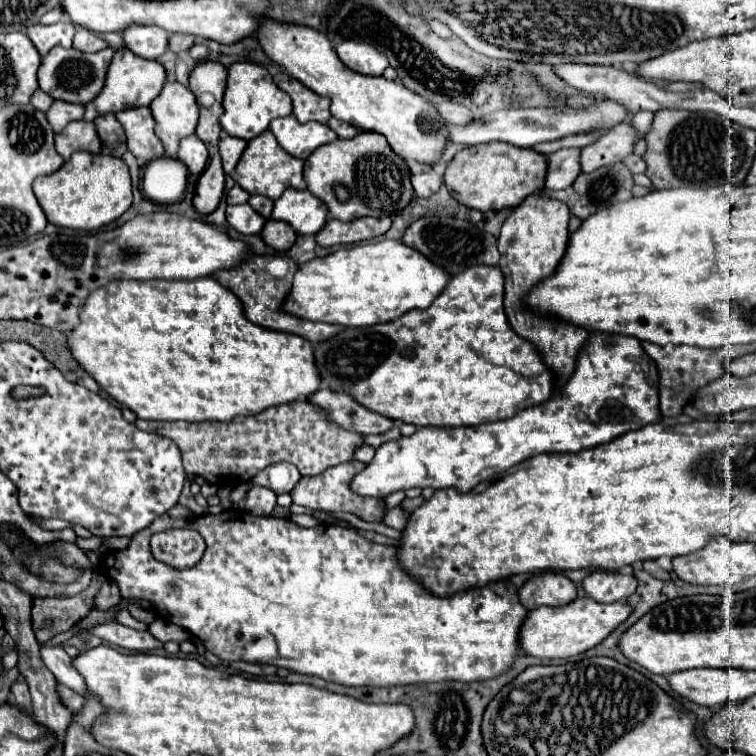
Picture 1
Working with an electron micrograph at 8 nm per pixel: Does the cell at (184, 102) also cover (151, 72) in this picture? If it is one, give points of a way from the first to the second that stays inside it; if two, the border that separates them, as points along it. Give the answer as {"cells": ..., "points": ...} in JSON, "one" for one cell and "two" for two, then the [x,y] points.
{"cells":"two","points":[[149,106],[153,102],[153,99],[155,99],[155,97],[157,97],[157,95],[161,93],[166,82]]}

